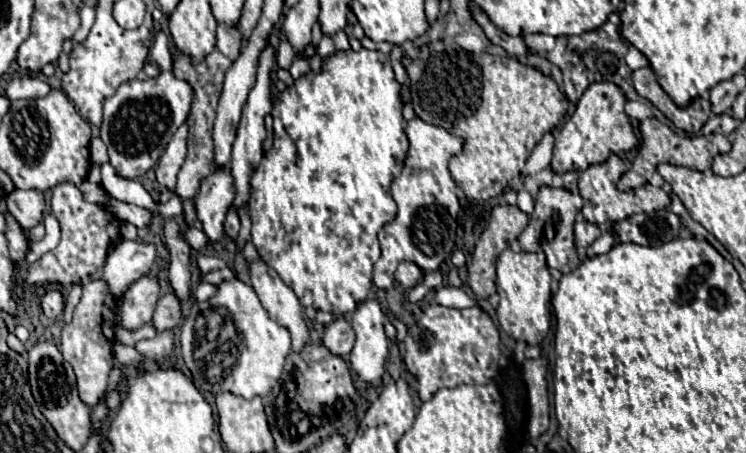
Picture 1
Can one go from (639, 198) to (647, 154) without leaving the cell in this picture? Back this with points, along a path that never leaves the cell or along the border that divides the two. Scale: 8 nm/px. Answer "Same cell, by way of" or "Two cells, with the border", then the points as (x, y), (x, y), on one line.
Two cells, with the border (629, 165), (627, 173), (623, 174), (616, 184), (619, 191), (628, 192), (649, 183)

